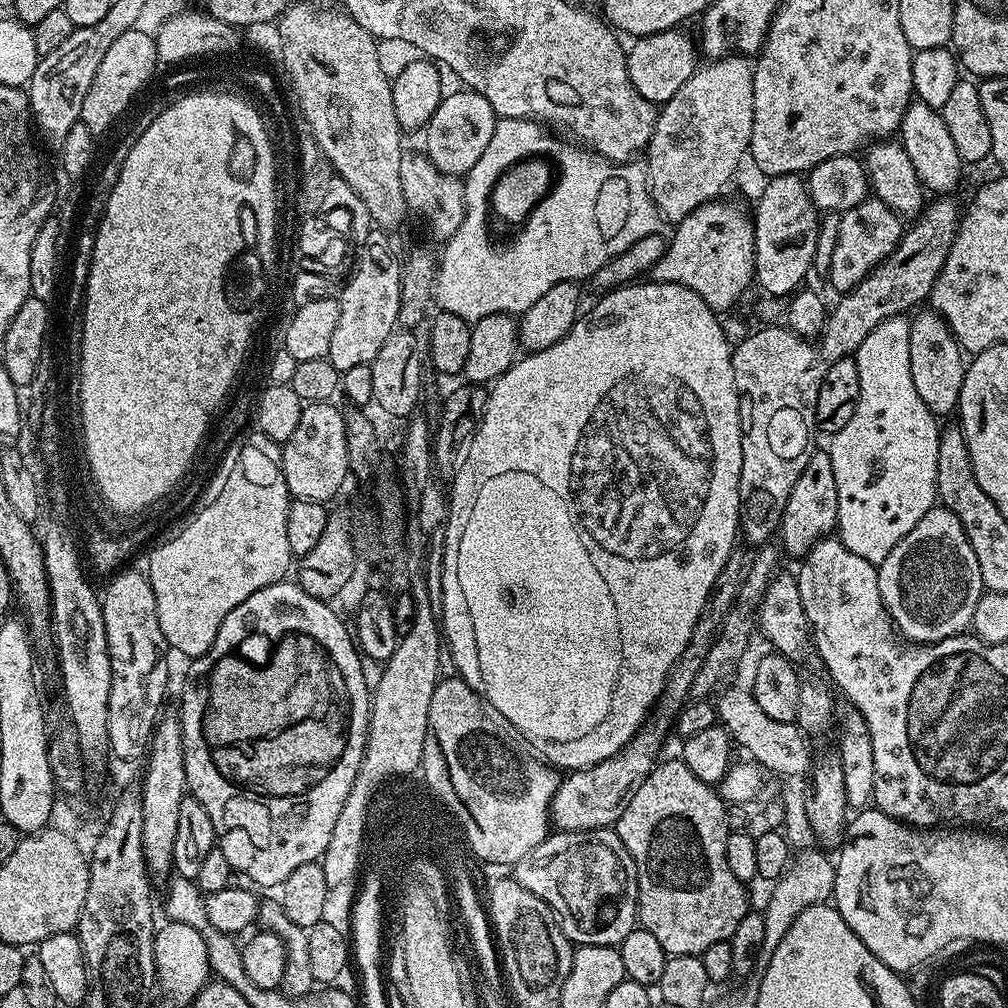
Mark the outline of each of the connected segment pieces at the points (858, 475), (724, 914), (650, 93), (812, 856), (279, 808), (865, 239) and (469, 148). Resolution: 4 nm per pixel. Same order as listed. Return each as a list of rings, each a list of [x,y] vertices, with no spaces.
[[[907,315],[891,316],[886,318],[878,326],[874,326],[874,330],[870,330],[870,334],[866,334],[866,342],[862,342],[862,346],[858,346],[858,350],[854,354],[856,365],[858,366],[858,386],[860,387],[860,401],[854,406],[854,418],[850,418],[850,422],[846,422],[846,426],[842,426],[842,430],[831,433],[830,440],[832,445],[826,448],[828,457],[830,458],[830,466],[834,466],[834,486],[838,486],[838,518],[836,526],[838,529],[838,539],[846,546],[846,550],[850,550],[854,554],[858,554],[858,558],[866,558],[866,562],[879,565],[892,550],[902,541],[904,535],[909,534],[914,526],[918,525],[919,520],[933,505],[937,503],[936,495],[936,479],[938,478],[938,442],[940,441],[940,433],[942,431],[937,417],[926,406],[926,402],[922,402],[922,398],[918,398],[918,390],[914,390],[914,378],[910,375],[910,330],[912,325]]]
[[[679,758],[657,763],[622,811],[614,830],[634,858],[639,927],[650,930],[662,942],[664,952],[669,956],[699,956],[714,942],[730,940],[738,922],[750,911],[750,904],[745,881],[734,878],[726,862],[728,810],[713,785],[698,779]]]
[[[680,28],[641,36],[633,39],[631,44],[626,52],[626,67],[630,74],[630,82],[634,82],[634,90],[638,90],[638,94],[642,94],[642,98],[646,98],[651,104],[661,106],[667,103],[698,69],[697,43]]]
[[[811,846],[805,852],[797,851],[788,869],[781,874],[780,879],[771,885],[772,893],[768,901],[762,906],[765,920],[765,940],[758,951],[758,960],[761,965],[770,962],[778,942],[786,938],[786,930],[794,926],[794,918],[802,914],[802,910],[808,910],[810,906],[829,903],[833,899],[836,890],[836,865],[830,859],[827,851],[819,847]]]
[[[288,583],[266,586],[258,590],[258,594],[250,594],[250,598],[242,602],[242,606],[234,606],[234,610],[226,614],[226,622],[222,622],[218,638],[214,638],[210,650],[191,661],[188,685],[180,696],[180,712],[178,711],[187,791],[194,798],[198,798],[202,806],[206,806],[206,814],[210,814],[210,822],[214,822],[218,846],[222,854],[226,854],[226,862],[230,862],[233,873],[245,872],[253,880],[253,885],[261,884],[264,888],[272,889],[286,878],[290,878],[290,874],[294,874],[298,866],[317,863],[329,845],[330,834],[338,821],[338,814],[342,811],[356,772],[363,762],[370,709],[370,684],[360,679],[361,657],[352,656],[354,636],[349,625],[347,628],[340,621],[339,614],[331,608],[333,605],[329,601],[319,600],[317,596],[302,590],[299,583]]]
[[[869,198],[843,213],[838,230],[838,246],[830,262],[827,279],[837,288],[837,293],[847,294],[858,282],[865,280],[891,252],[900,245],[901,217],[890,211],[882,201]]]
[[[449,91],[440,101],[438,110],[434,110],[422,132],[422,151],[430,162],[434,162],[434,166],[438,166],[438,170],[442,170],[442,174],[464,178],[478,162],[478,158],[482,158],[486,146],[490,146],[498,117],[480,92],[460,91],[464,92]]]

